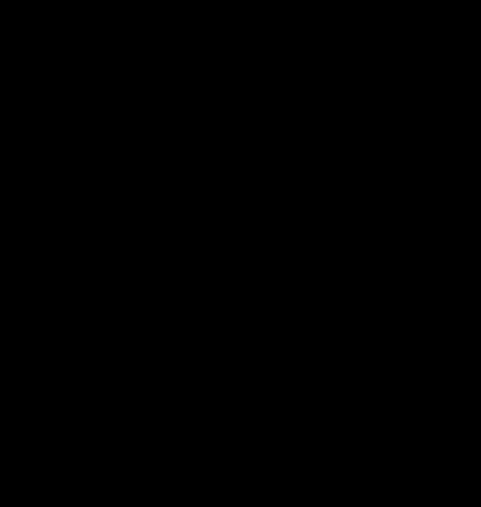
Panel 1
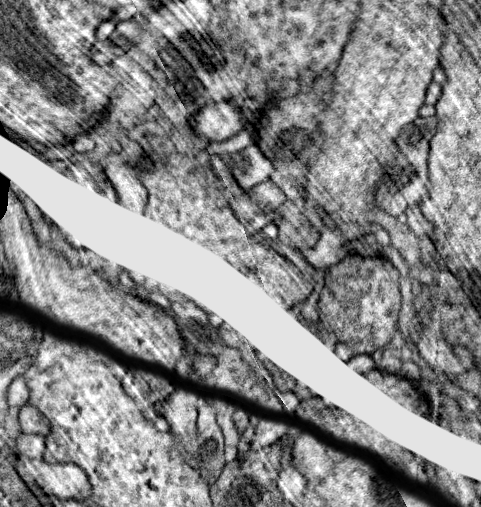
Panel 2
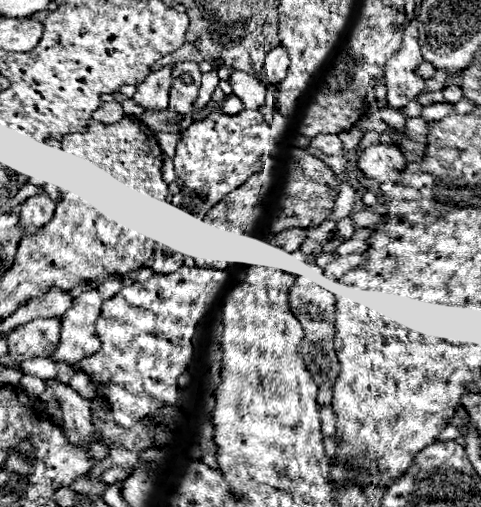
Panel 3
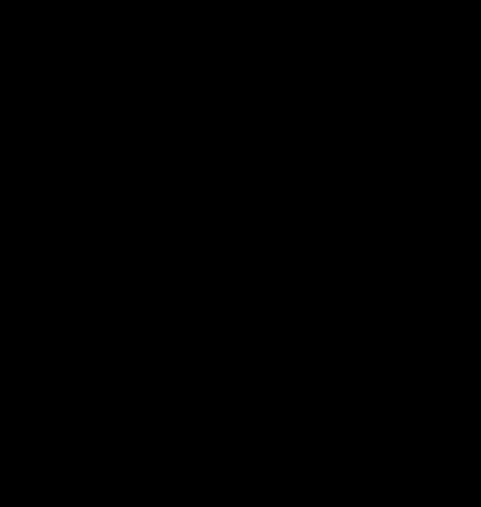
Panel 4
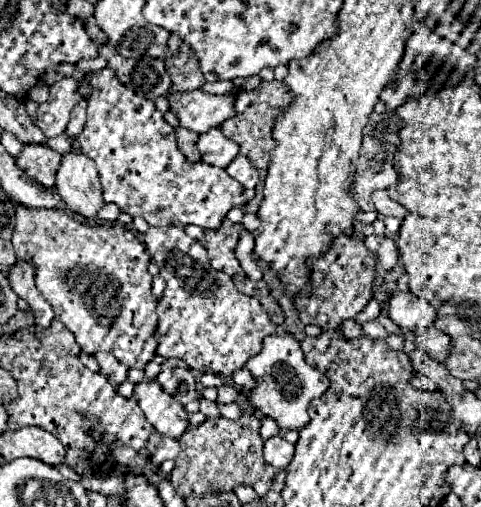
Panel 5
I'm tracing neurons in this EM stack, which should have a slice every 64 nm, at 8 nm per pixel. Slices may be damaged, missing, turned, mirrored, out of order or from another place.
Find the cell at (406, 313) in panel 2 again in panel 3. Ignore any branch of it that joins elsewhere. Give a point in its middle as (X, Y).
(344, 208)

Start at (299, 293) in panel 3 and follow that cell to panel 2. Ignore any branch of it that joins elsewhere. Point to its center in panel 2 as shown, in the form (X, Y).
(403, 182)

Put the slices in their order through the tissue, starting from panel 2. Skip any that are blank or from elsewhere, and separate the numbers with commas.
2, 3, 5

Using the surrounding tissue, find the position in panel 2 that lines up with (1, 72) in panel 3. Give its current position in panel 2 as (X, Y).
(48, 439)

